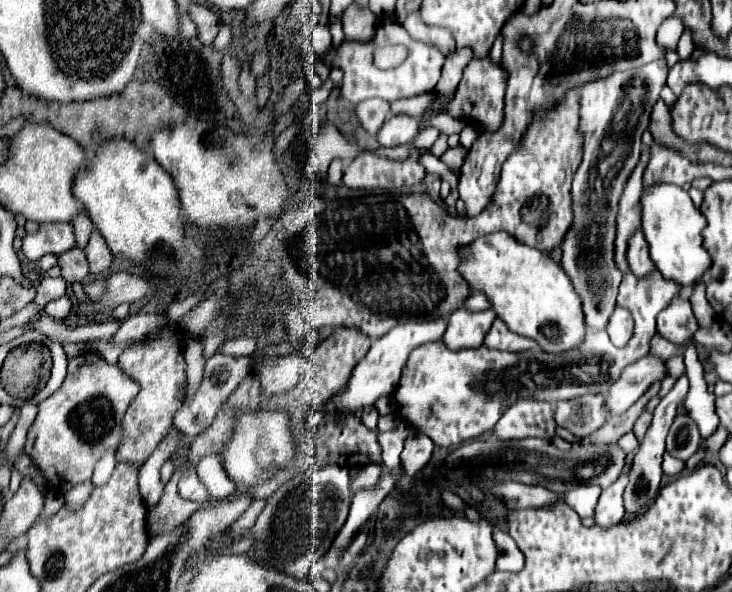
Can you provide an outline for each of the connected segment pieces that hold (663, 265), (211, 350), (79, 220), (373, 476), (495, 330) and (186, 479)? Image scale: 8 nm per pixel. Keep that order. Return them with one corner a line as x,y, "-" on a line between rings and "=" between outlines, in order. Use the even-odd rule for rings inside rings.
653,186
643,194
641,230
649,242
651,258
663,278
677,282
681,288
693,288
711,268
713,260
703,246
703,230
707,220
693,206
689,194
679,186
=
215,334
215,338
207,338
205,340
205,350
203,350
203,356
205,358
211,358
215,354
215,350
225,342
223,334
=
81,212
71,224
73,224
73,228
75,228
77,246
79,246
79,248
85,248
87,242
89,242
89,236
91,236
91,232
93,232
93,222
91,222
91,218
89,218
85,212
=
369,464
363,474
359,474
359,478
355,482
351,482
351,490
357,492
359,488
367,488
367,486
373,486
381,476
381,468
377,464
=
495,318
485,340
483,340
483,346
495,348
495,350
509,350
509,352
519,350
519,352
523,352
523,350
531,350
535,346
535,342
531,338
525,338
525,336
511,332
501,318
=
185,458
185,464
189,466
189,470
187,470
187,474
181,478
181,482
179,482
179,494
181,494
183,498
187,498
187,500
205,502
205,500
209,498
209,494
207,494
207,490
203,490
203,484
199,482
199,476
197,476
197,472
195,472
195,464
189,462
187,458

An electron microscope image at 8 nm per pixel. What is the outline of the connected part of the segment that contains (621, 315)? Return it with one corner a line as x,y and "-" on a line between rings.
621,306
615,308
615,312
611,314
609,324
607,324
607,334
615,346
619,346
619,348
625,346
625,342
633,334
633,322
631,322
629,310
623,310

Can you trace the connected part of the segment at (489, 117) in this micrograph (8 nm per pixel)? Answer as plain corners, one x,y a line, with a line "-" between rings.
489,58
471,62
463,78
459,82
459,90
455,92
455,102
451,102
451,110
447,114
455,118
469,118
475,122
483,122
487,130
497,130
503,122
503,98
505,98
505,86
507,86
507,70
501,62
493,64

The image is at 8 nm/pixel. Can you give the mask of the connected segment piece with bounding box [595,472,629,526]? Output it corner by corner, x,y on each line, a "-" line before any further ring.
623,472
615,484
603,490
599,504
595,508
595,520
599,526
609,526
619,522
625,516
625,506
623,506
623,492
627,486
627,476
629,472

